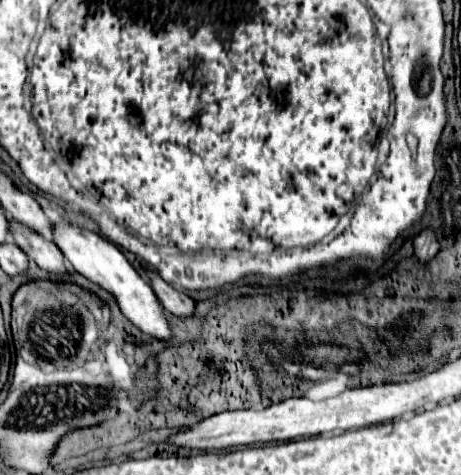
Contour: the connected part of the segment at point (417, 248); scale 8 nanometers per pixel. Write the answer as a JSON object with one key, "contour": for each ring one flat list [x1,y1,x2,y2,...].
{"contour":[[425,230,419,236,415,236,415,240,413,240,413,256,415,256,415,260,419,264,431,262,437,256,437,252,439,252,439,244,437,244,431,230]]}

